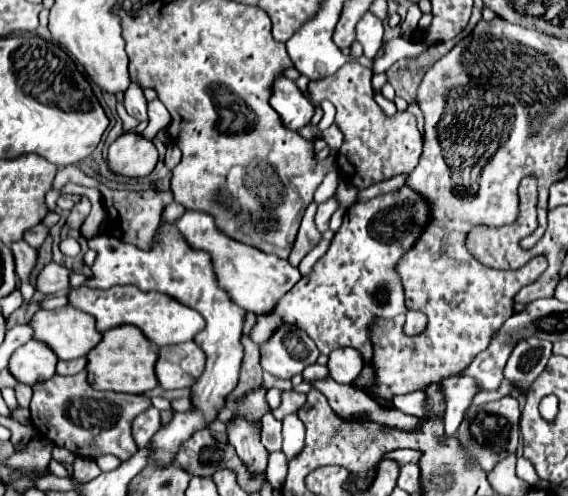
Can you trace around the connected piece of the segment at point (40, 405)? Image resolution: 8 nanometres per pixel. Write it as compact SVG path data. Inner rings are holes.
M77 373L71 377L55 375L39 385L33 385L31 401L31 423L37 433L49 439L57 447L65 447L79 457L97 459L105 453L119 457L121 461L129 459L137 445L131 435L133 419L151 407L147 395L129 395L129 393L111 393L97 391L87 383L87 373Z

